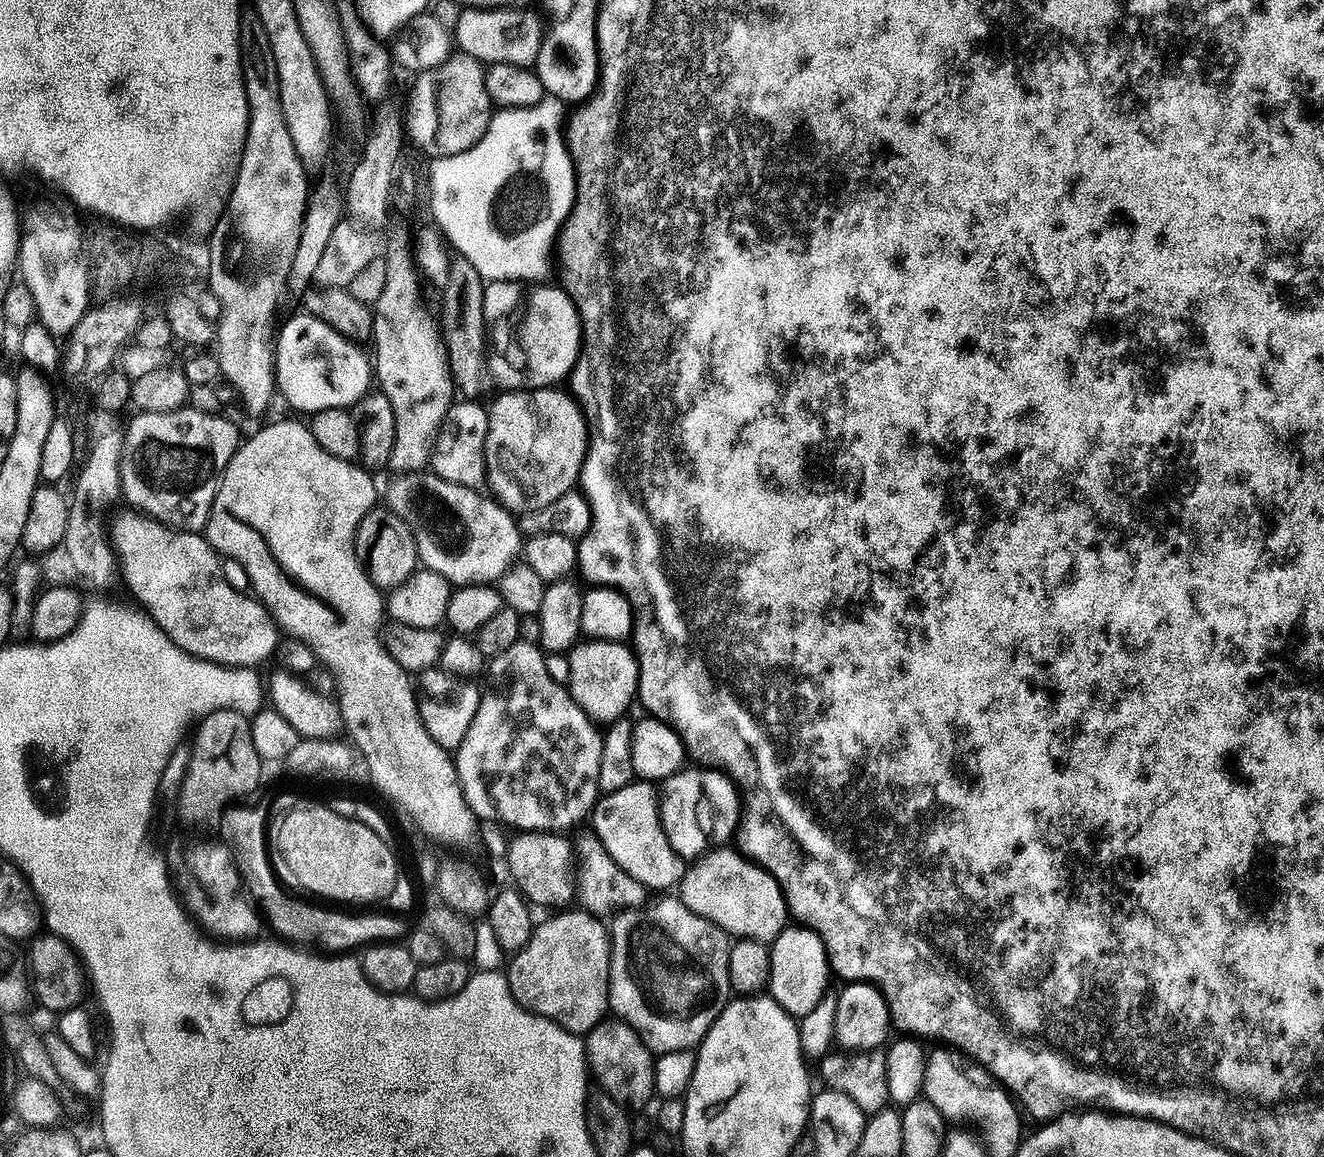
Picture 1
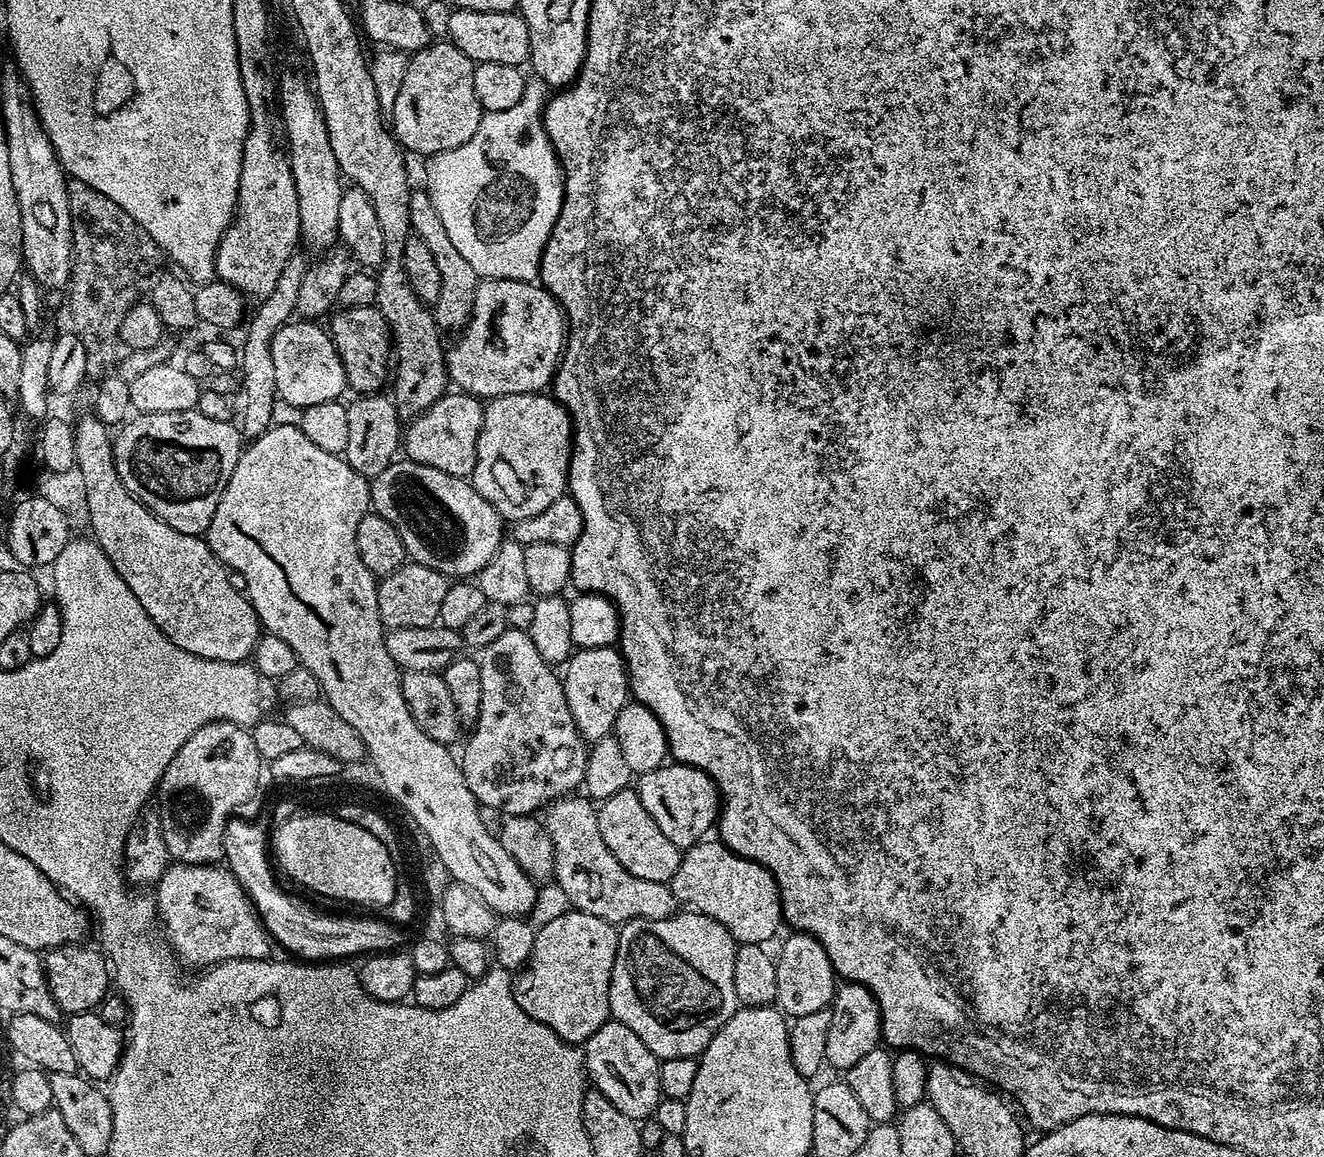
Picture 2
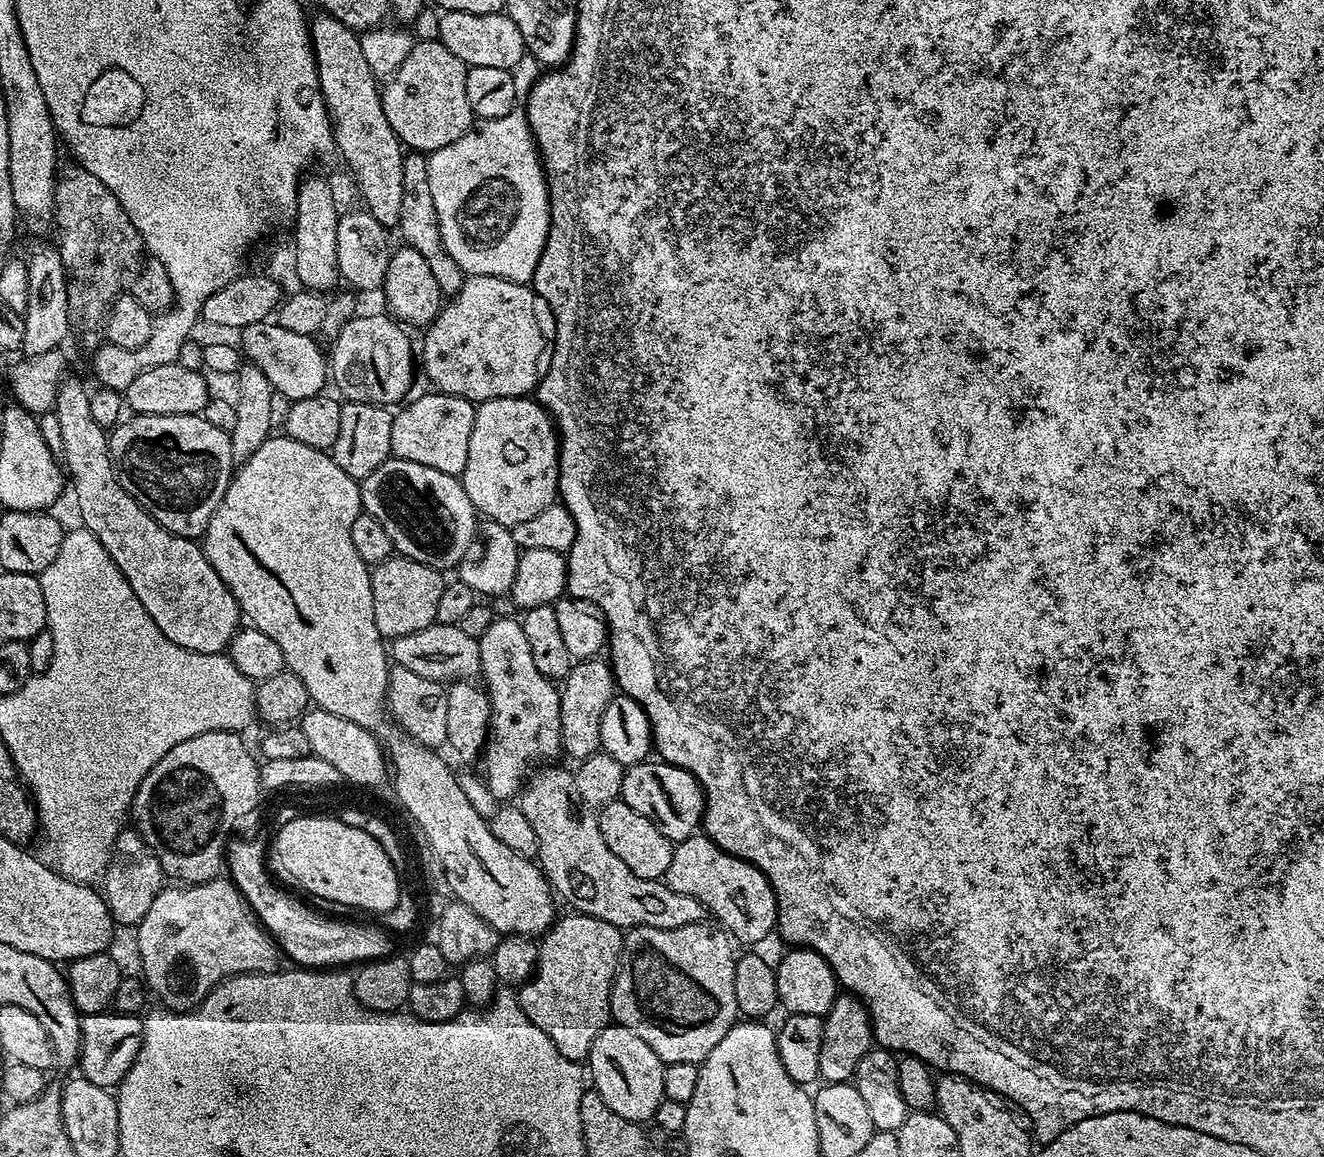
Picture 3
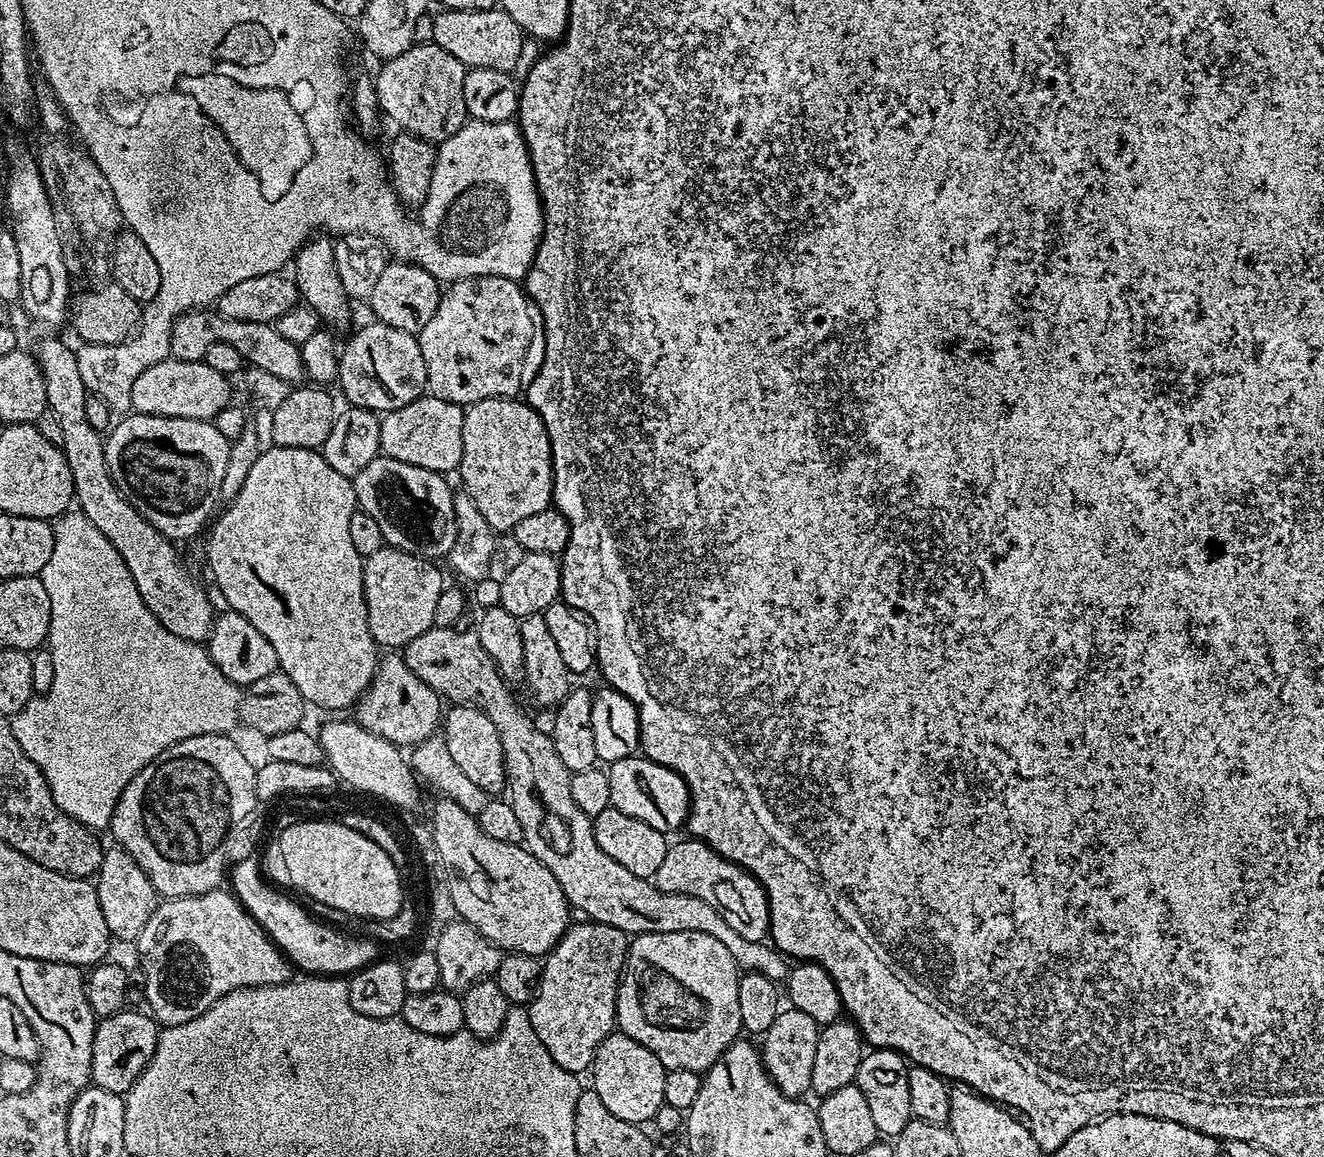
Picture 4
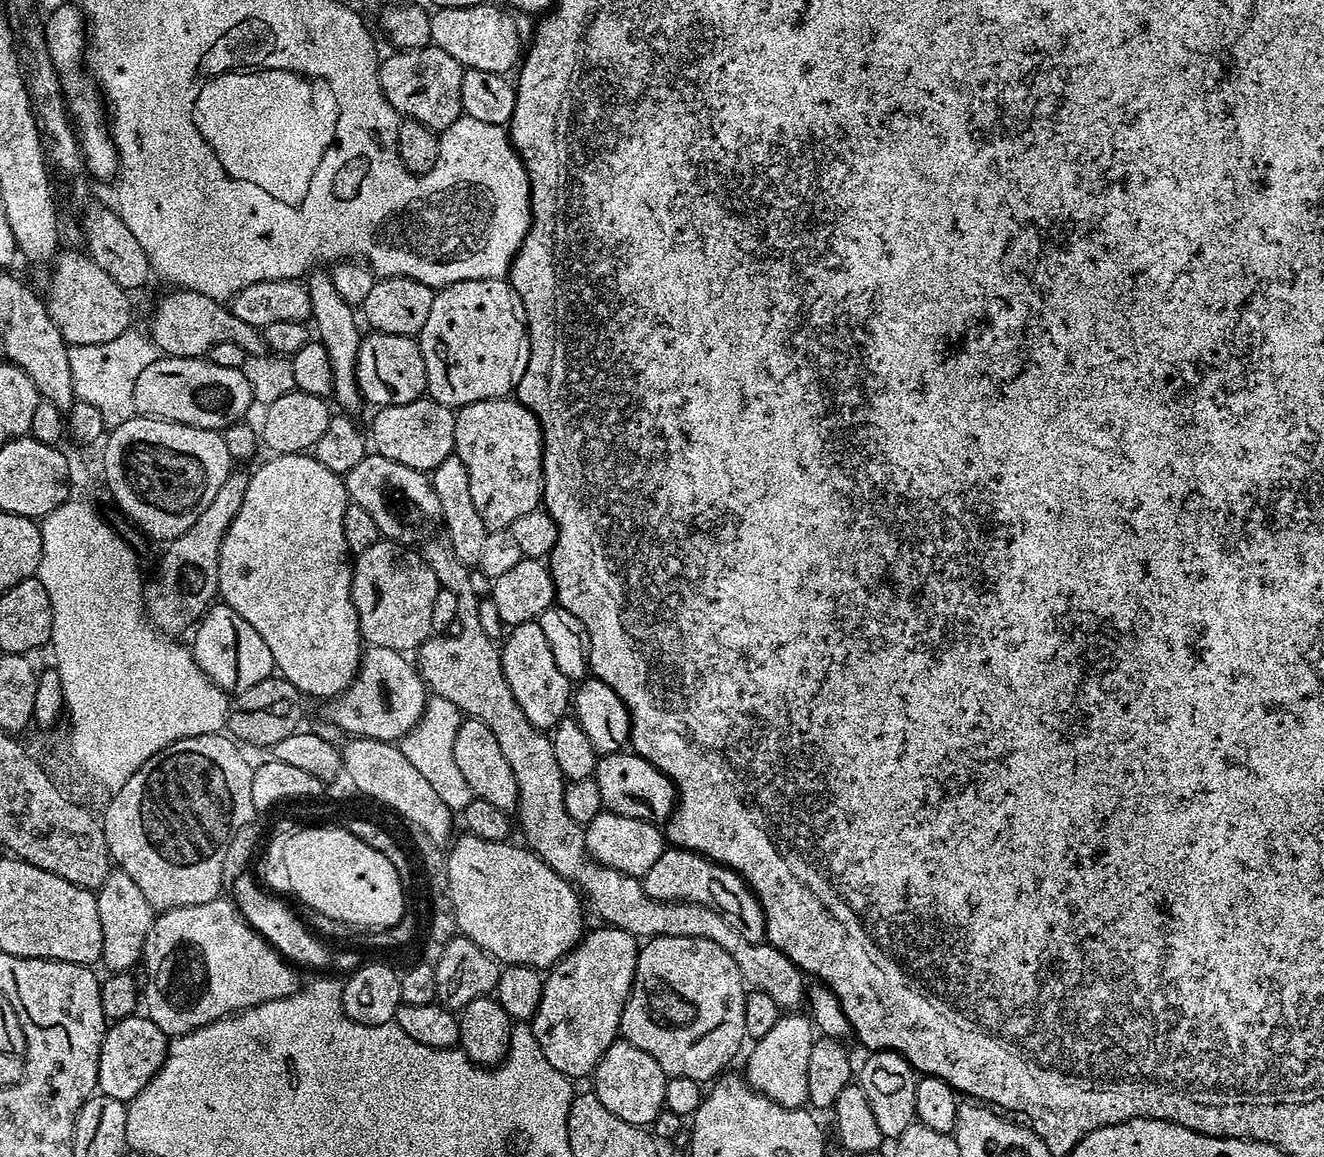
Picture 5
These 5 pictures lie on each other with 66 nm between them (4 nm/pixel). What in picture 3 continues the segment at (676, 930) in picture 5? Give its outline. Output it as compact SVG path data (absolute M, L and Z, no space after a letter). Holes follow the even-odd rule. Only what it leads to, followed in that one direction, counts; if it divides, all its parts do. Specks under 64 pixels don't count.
M435 623L414 634L395 637L390 644L390 656L399 667L431 680L472 680L481 675L479 639L471 631L451 624ZM556 766L545 767L548 768L545 772L538 773L536 777L533 775L523 785L518 796L518 806L522 814L526 814L526 819L534 830L540 871L551 884L553 893L561 901L564 899L572 907L569 909L575 910L579 915L610 922L610 926L621 930L642 926L674 930L678 926L705 923L706 909L702 902L698 902L698 898L690 898L690 894L678 894L670 890L670 886L663 880L638 878L638 874L634 874L634 870L630 870L630 866L626 866L626 862L622 862L618 854L610 854L606 841L602 838L597 813L576 793L573 773L569 769L567 772L564 768L552 767Z

